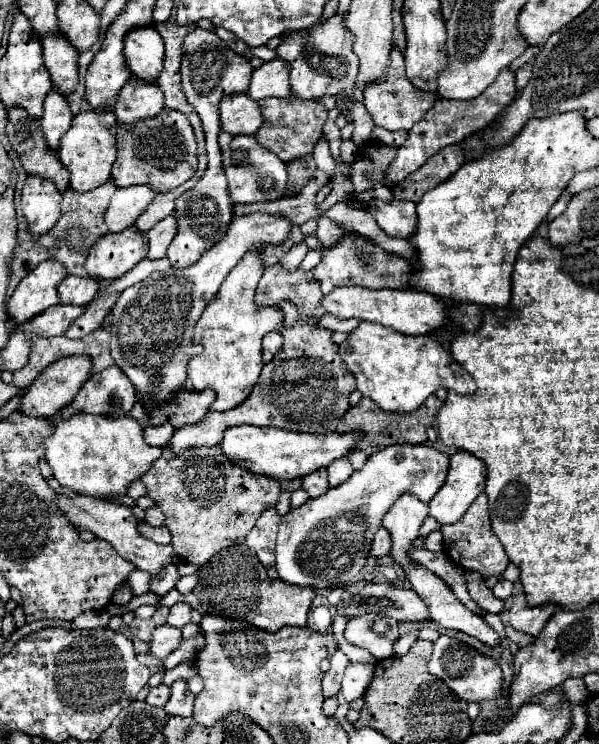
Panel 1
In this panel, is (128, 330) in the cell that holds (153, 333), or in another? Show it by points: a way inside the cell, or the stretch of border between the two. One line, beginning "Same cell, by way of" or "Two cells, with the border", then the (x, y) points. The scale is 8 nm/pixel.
Same cell, by way of (139, 340)

